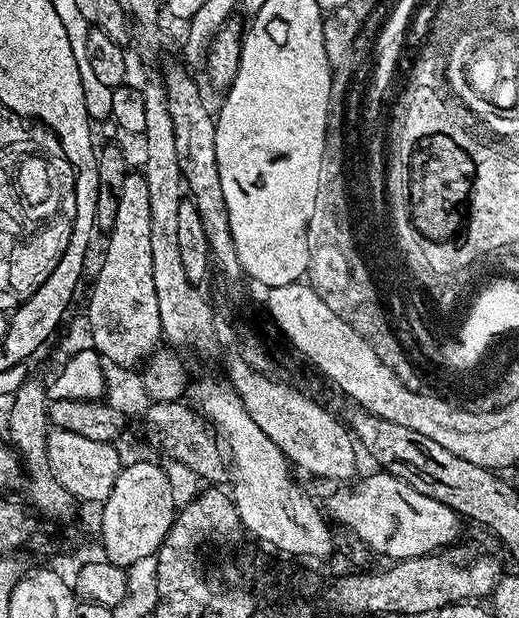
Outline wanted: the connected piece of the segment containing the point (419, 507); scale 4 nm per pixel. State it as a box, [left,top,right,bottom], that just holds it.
[355,472,459,560]

